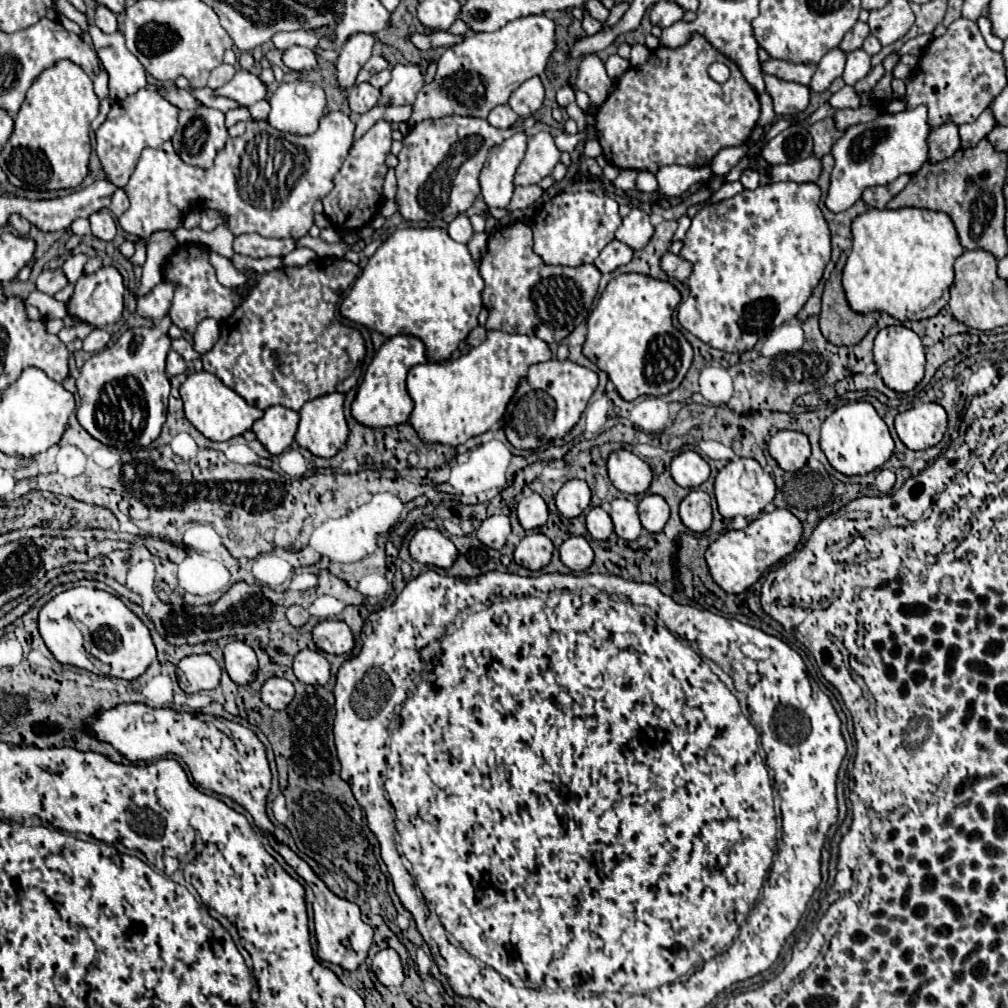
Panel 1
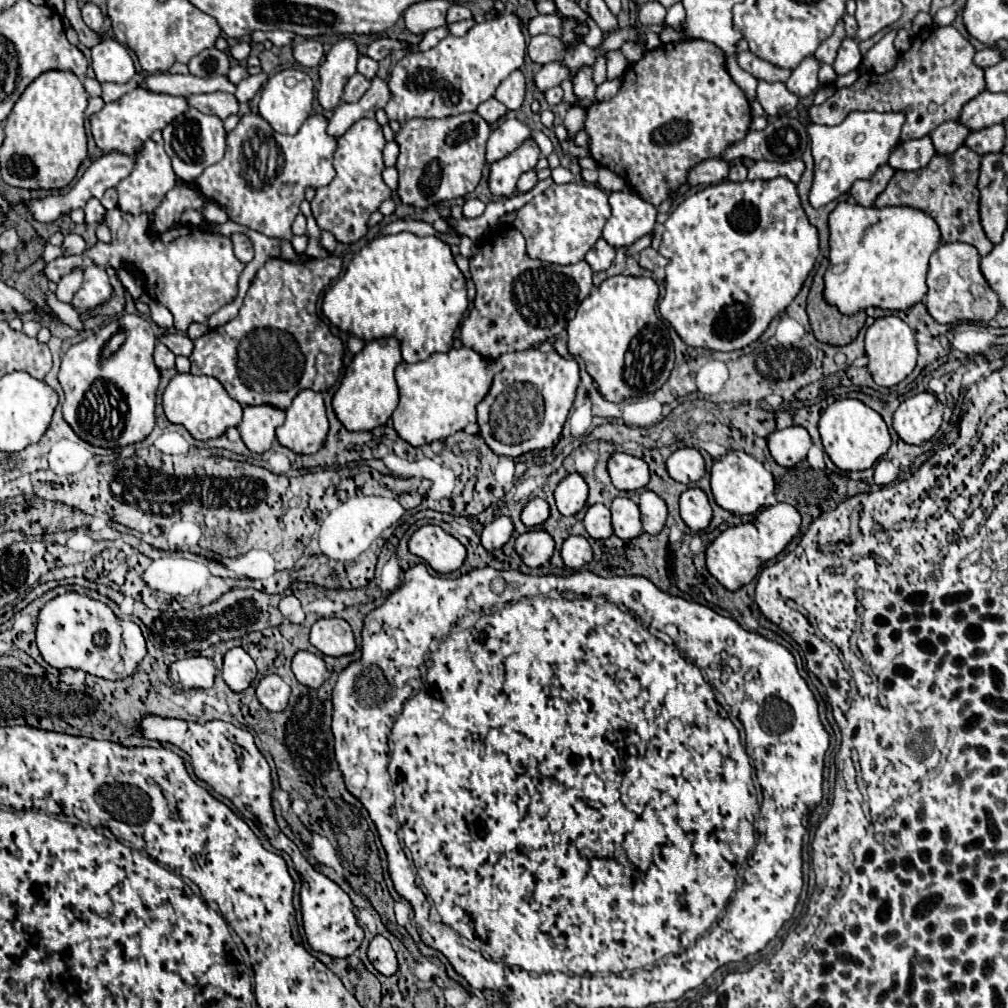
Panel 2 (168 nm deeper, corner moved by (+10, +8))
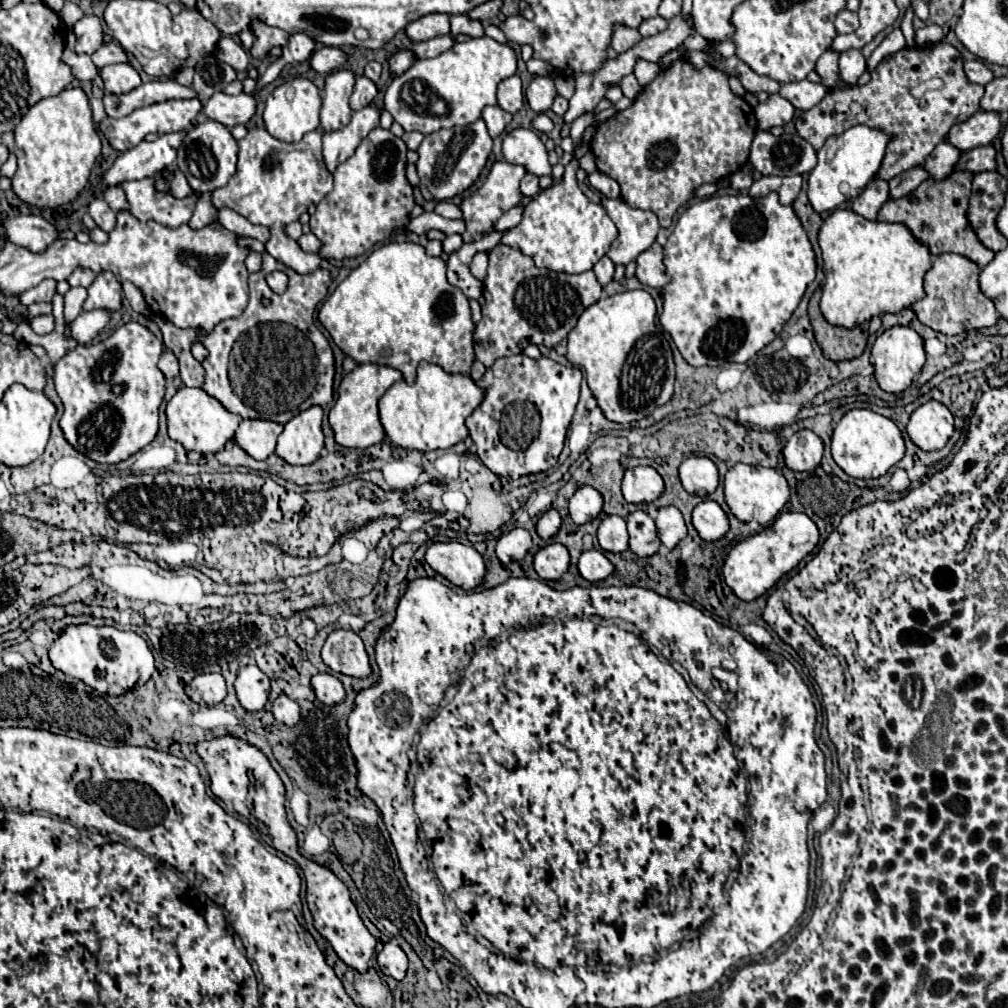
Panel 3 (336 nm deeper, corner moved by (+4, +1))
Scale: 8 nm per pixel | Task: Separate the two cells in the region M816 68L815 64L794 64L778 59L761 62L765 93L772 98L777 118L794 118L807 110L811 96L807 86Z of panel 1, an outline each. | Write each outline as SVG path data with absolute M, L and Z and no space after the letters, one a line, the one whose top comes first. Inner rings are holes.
M768 59L761 62L762 75L771 75L784 80L808 86L812 75L816 72L815 64L794 64L786 60Z
M763 75L765 93L772 98L777 118L794 118L808 108L811 90L803 84L785 82L776 76Z

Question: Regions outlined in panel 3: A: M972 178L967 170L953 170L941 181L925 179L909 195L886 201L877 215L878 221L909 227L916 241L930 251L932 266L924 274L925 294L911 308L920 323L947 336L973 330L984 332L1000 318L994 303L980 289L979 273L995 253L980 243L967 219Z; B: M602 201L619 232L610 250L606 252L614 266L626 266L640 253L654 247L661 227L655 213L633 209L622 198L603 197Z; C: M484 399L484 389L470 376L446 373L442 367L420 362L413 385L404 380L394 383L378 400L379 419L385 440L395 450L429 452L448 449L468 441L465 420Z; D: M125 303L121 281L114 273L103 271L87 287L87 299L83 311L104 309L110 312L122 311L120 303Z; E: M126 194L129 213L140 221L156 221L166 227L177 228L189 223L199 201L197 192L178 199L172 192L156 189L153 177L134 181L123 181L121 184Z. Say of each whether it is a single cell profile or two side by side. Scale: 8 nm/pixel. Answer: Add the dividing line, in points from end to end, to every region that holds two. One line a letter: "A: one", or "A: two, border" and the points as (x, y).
A: two, border (932, 257), (942, 252), (955, 252), (969, 258), (980, 270)
B: one
C: one
D: one
E: one

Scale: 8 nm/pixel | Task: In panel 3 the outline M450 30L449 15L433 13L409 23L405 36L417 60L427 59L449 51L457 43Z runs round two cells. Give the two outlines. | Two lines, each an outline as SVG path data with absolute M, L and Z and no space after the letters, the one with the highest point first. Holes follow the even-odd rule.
M433 13L424 15L405 27L408 43L418 43L434 39L434 37L450 34L451 25L449 15Z
M446 34L443 36L434 37L428 41L422 41L418 43L410 43L412 51L416 54L417 60L433 58L445 51L449 51L451 47L457 43L454 40L454 36Z

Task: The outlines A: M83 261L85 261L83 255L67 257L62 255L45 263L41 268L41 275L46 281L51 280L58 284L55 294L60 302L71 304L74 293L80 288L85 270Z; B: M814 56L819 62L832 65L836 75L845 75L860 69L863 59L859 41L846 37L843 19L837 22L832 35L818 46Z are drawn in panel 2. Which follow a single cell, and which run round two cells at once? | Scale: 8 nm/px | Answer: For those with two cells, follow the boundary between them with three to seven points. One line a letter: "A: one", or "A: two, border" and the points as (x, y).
A: two, border (83, 266), (78, 265), (56, 282)
B: two, border (847, 37), (839, 45), (831, 64)

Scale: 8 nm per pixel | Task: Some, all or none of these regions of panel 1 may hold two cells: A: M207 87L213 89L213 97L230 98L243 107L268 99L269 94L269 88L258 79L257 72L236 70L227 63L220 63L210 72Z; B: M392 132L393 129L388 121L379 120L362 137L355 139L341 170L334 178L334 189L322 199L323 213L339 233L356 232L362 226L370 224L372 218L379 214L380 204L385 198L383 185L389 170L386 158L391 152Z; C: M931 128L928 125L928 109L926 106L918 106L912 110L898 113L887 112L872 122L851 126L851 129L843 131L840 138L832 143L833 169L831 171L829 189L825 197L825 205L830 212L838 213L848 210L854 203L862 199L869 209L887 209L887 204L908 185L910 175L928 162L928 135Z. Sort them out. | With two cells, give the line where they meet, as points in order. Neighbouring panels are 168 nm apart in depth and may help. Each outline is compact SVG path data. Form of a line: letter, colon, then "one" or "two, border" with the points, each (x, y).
A: two, border (237, 70), (228, 81), (213, 89)
B: one
C: two, border (909, 175), (901, 173), (884, 185), (871, 185), (861, 194), (861, 198)

